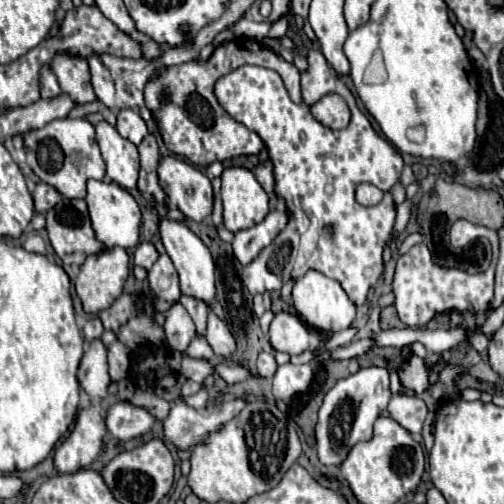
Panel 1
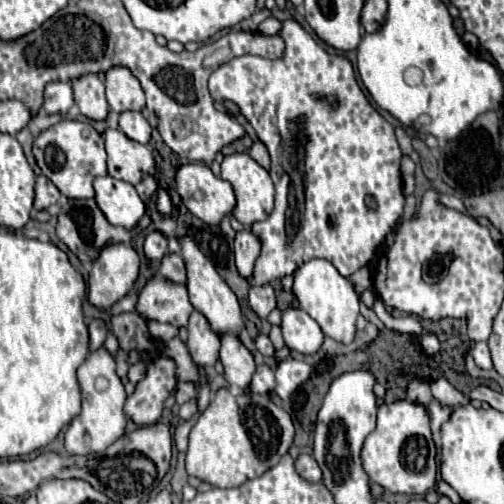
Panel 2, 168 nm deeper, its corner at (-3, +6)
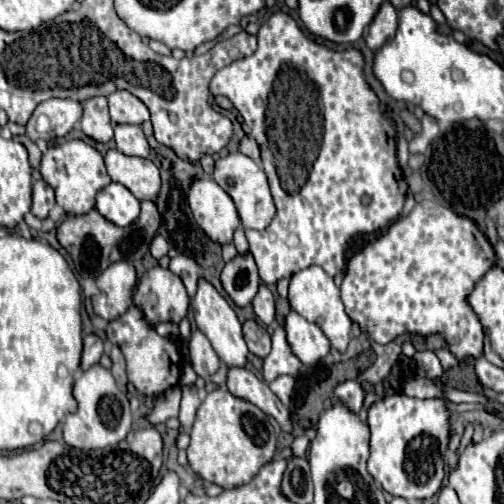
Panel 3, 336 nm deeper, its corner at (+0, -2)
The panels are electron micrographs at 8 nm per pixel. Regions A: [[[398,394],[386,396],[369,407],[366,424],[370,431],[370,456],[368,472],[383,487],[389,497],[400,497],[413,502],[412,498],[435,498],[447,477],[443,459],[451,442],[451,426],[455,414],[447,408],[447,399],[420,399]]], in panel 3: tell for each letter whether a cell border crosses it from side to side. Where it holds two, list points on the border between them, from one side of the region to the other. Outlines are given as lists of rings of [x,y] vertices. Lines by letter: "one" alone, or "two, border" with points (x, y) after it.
A: one

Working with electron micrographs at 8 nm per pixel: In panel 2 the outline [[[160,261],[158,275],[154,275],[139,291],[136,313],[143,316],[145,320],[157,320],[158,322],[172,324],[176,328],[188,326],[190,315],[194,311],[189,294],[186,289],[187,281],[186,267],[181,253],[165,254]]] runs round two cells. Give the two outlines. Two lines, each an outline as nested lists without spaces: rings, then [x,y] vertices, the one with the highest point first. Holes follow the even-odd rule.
[[[181,253],[165,254],[160,261],[160,269],[158,275],[173,284],[185,285],[187,281],[186,267]]]
[[[154,275],[139,291],[136,313],[145,320],[172,324],[176,328],[188,326],[194,311],[186,285],[173,284]]]

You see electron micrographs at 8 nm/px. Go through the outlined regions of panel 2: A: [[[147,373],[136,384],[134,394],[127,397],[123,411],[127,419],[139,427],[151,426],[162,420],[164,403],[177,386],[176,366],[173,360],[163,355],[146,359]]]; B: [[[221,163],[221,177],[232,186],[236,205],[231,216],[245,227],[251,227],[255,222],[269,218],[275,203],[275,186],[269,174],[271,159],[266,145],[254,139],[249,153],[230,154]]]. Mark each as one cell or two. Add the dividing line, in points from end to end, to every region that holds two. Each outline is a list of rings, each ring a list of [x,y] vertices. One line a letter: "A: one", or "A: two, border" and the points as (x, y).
A: one
B: two, border (248, 154), (258, 162), (268, 171)

